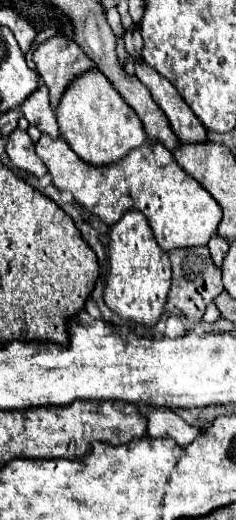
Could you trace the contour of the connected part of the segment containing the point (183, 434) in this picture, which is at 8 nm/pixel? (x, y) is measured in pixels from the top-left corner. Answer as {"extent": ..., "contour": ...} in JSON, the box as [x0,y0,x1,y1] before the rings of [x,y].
{"extent":[146,409,200,447],"contour":[[[150,409],[146,411],[146,421],[148,421],[148,437],[170,437],[180,447],[188,447],[200,435],[200,429],[182,421],[174,411]]]}

